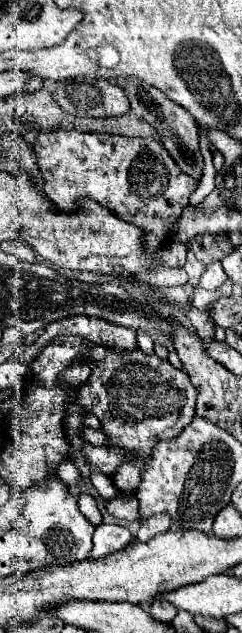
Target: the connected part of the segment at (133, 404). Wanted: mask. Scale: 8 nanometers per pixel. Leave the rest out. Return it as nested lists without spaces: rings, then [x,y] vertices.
[[[79,336],[53,338],[49,346],[31,362],[31,370],[35,372],[39,384],[61,386],[57,376],[65,370],[65,366],[85,356],[89,358],[87,362],[91,362],[93,372],[87,384],[75,390],[77,404],[103,422],[103,432],[109,434],[111,446],[139,452],[135,462],[123,464],[111,476],[119,492],[133,494],[139,486],[139,466],[143,466],[143,458],[151,454],[155,442],[173,438],[189,426],[191,416],[195,416],[195,388],[183,370],[175,370],[167,360],[161,360],[155,354],[145,354],[141,350],[133,354],[115,354],[113,350],[93,346],[89,340]]]

